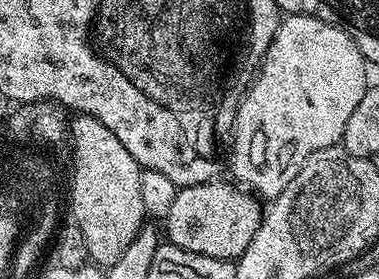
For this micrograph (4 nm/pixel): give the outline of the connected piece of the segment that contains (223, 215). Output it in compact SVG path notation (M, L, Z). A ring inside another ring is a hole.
M210 181L180 188L175 201L171 201L171 209L165 214L163 235L168 242L191 253L203 253L207 257L236 261L241 258L247 245L251 245L259 229L263 207L248 190L232 182L221 182Z

